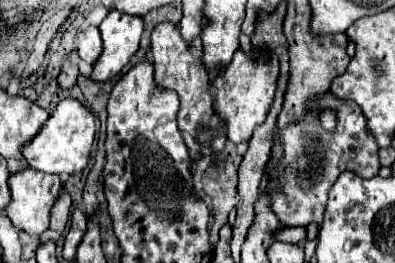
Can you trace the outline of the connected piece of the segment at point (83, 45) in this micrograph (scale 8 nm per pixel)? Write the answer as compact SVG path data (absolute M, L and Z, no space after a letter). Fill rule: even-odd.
M87 27L85 31L77 33L77 51L79 57L87 63L95 63L101 51L101 35L97 27Z

